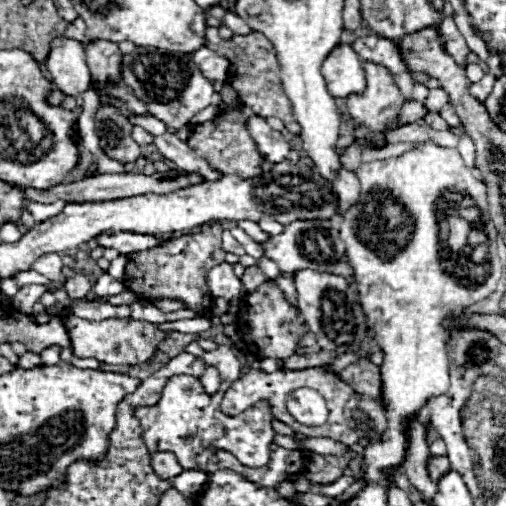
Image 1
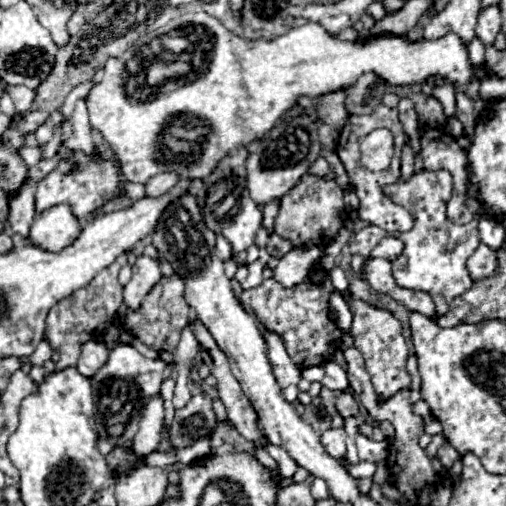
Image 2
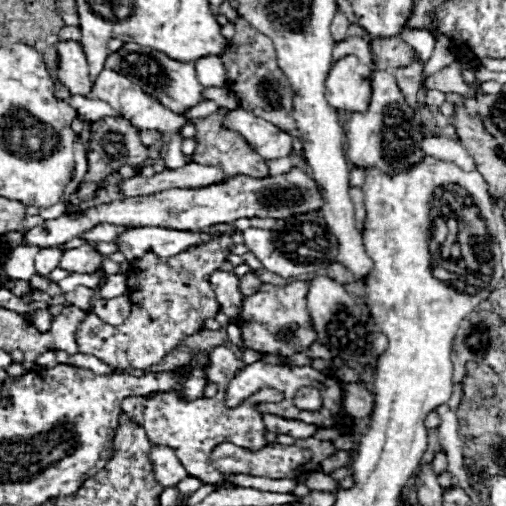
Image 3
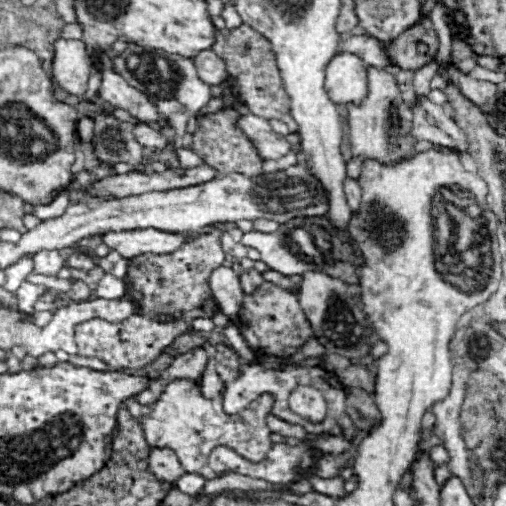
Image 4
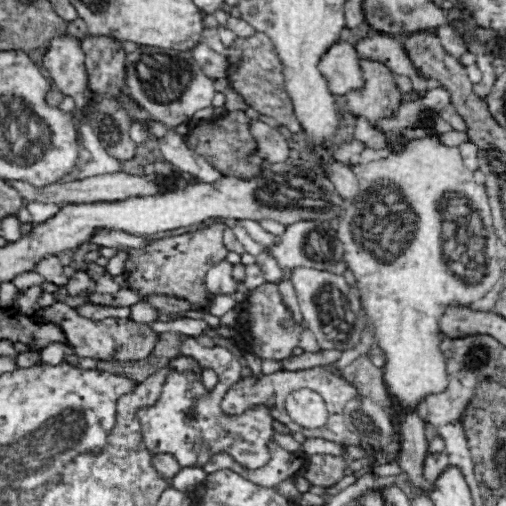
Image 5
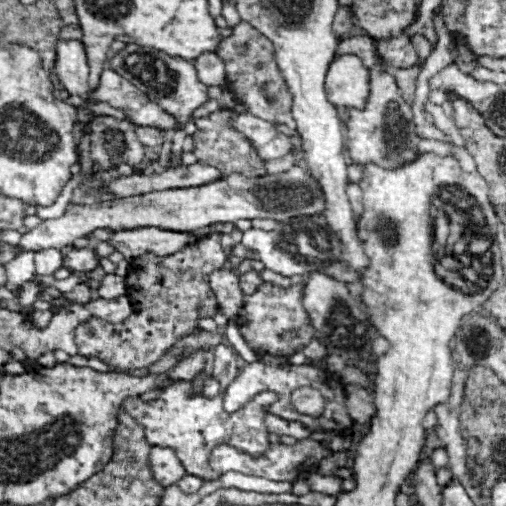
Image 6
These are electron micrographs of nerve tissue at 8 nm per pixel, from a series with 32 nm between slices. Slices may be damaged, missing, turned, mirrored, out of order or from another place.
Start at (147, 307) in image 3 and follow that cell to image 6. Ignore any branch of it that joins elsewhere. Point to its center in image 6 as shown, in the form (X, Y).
(170, 294)

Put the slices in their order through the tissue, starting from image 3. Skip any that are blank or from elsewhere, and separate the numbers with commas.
3, 6, 4, 2, 1, 5

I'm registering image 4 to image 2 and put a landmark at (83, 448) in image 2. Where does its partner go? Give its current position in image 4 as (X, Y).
(129, 26)

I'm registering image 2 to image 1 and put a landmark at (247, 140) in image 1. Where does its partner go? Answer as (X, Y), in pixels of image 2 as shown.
(149, 298)

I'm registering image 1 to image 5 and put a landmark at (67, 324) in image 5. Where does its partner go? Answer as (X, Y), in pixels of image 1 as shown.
(67, 324)

